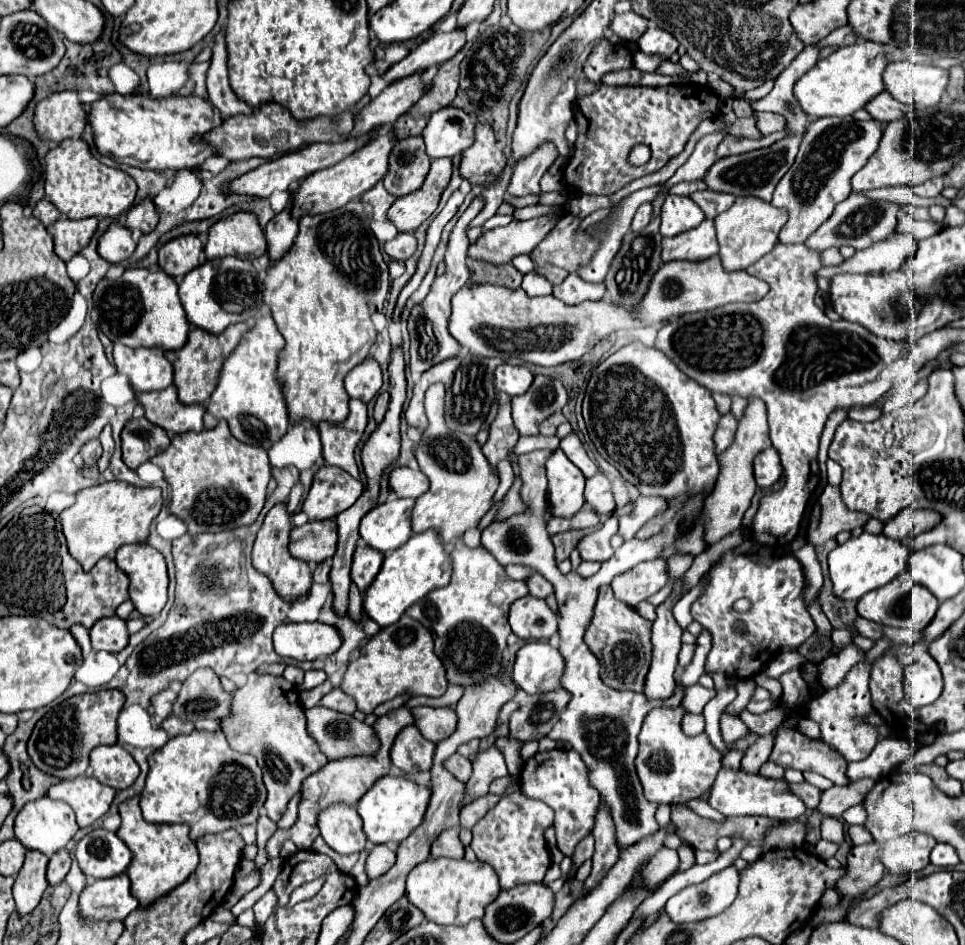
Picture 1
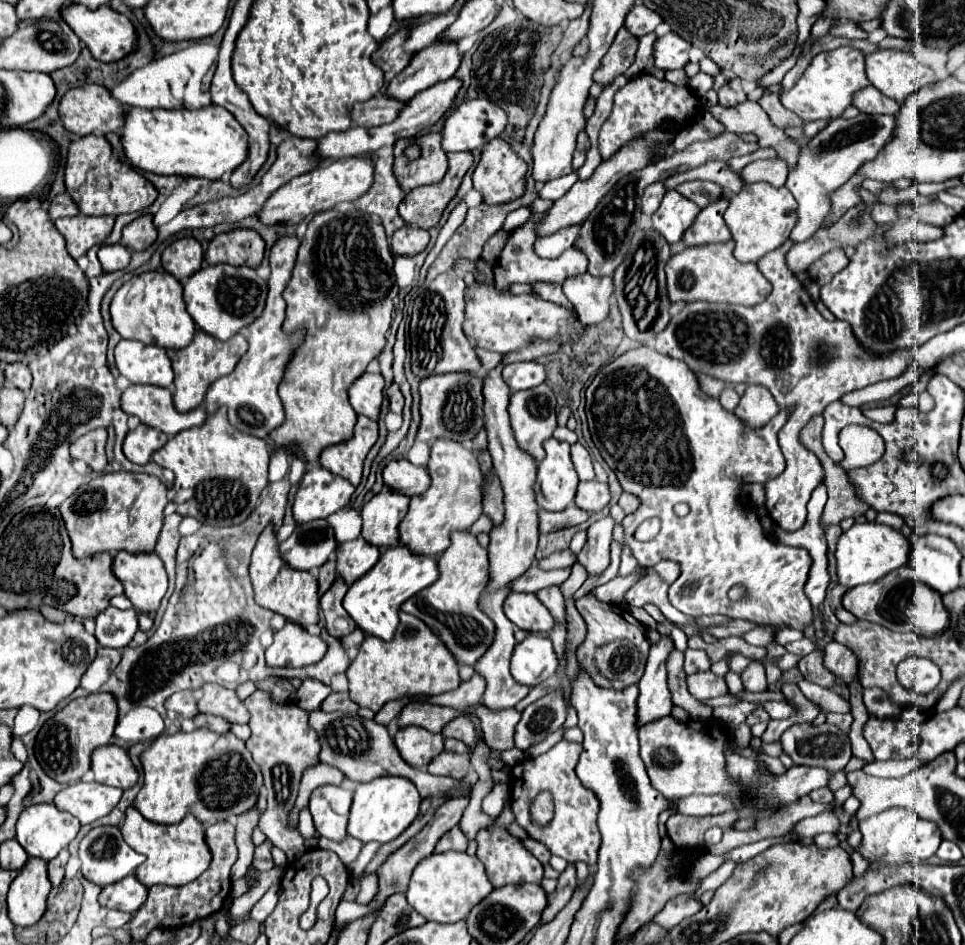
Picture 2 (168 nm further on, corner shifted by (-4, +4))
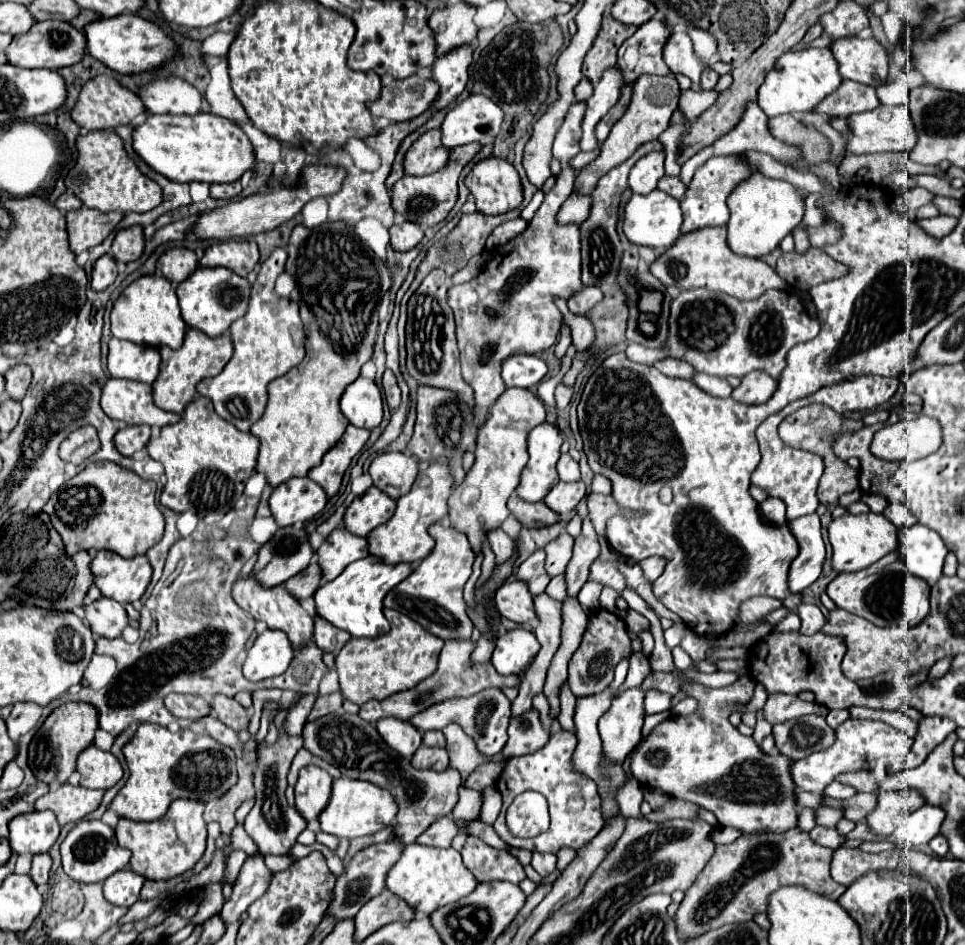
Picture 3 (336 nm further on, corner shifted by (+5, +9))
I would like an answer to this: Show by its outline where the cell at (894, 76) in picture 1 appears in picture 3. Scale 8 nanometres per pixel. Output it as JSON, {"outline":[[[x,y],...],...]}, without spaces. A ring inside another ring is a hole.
{"outline":[[[844,37],[830,47],[840,65],[842,79],[852,79],[870,87],[880,87],[888,79],[888,51],[876,39]]]}

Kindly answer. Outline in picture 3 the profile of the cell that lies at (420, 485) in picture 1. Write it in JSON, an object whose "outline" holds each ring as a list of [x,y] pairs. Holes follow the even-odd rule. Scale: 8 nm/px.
{"outline":[[[382,453],[372,459],[368,473],[378,489],[398,499],[412,489],[418,475],[418,463],[404,453]]]}

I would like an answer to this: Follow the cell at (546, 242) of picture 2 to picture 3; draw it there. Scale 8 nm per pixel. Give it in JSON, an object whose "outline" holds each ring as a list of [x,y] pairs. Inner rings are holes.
{"outline":[[[570,195],[558,211],[556,223],[558,225],[572,225],[582,223],[590,211],[590,195]]]}

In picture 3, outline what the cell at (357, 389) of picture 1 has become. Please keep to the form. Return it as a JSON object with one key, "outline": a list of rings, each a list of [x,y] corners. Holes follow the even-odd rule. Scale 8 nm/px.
{"outline":[[[358,377],[352,381],[340,399],[340,409],[356,427],[374,429],[382,421],[382,393],[374,379]]]}

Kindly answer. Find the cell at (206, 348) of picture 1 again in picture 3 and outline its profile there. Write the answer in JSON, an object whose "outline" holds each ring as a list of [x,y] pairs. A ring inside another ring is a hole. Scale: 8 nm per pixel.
{"outline":[[[188,329],[184,343],[180,349],[170,349],[170,347],[162,347],[160,349],[162,355],[162,363],[160,363],[160,375],[154,381],[152,389],[154,389],[154,403],[158,407],[162,407],[164,411],[172,411],[172,413],[182,413],[186,409],[186,405],[194,399],[196,395],[196,383],[204,377],[214,377],[218,375],[224,365],[230,361],[232,357],[232,339],[230,335],[222,335],[222,337],[208,337],[198,329]]]}

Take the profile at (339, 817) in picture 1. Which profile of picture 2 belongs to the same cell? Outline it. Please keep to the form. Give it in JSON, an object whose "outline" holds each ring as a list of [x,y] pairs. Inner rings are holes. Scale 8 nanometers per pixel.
{"outline":[[[335,784],[319,786],[311,792],[309,812],[319,836],[343,840],[347,836],[347,816],[351,808],[351,790]]]}

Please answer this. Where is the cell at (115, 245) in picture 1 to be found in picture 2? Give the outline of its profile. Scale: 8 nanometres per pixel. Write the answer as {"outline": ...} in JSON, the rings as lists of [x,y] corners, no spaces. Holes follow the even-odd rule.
{"outline":[[[113,244],[113,246],[103,246],[99,248],[99,262],[103,272],[115,272],[115,270],[123,270],[127,268],[131,258],[129,248],[121,246],[121,244]]]}

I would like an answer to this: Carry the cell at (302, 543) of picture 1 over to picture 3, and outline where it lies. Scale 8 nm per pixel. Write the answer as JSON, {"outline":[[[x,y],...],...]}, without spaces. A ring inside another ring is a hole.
{"outline":[[[304,525],[282,527],[266,545],[260,547],[252,573],[262,585],[274,587],[304,571],[312,555],[314,551]]]}

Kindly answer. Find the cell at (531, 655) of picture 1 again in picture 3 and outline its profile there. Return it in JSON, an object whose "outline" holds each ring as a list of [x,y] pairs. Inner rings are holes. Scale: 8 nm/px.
{"outline":[[[516,627],[498,637],[490,661],[500,675],[518,675],[532,663],[538,651],[540,643],[536,635],[524,627]]]}

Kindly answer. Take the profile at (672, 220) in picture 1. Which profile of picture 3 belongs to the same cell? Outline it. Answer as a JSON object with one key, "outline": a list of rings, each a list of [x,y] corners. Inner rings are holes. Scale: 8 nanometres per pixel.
{"outline":[[[654,189],[650,195],[632,195],[632,199],[626,203],[624,233],[636,245],[668,249],[678,239],[680,225],[682,225],[680,201],[670,197],[670,195],[666,195],[666,193],[662,193],[660,189]]]}

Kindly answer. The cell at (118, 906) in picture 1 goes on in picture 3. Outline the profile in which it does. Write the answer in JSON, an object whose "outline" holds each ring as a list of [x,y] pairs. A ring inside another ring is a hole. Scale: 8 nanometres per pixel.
{"outline":[[[122,869],[114,875],[110,875],[110,879],[106,879],[104,897],[114,905],[130,907],[138,901],[138,895],[140,895],[140,889],[142,889],[144,881],[146,879],[142,875],[138,875],[134,871],[128,871],[128,869]]]}

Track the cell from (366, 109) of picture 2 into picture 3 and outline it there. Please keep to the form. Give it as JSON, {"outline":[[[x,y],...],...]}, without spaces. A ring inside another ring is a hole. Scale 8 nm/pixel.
{"outline":[[[428,69],[406,79],[394,79],[392,75],[382,75],[382,95],[368,103],[372,115],[382,115],[392,121],[410,121],[424,113],[434,101],[438,85],[430,81]]]}

